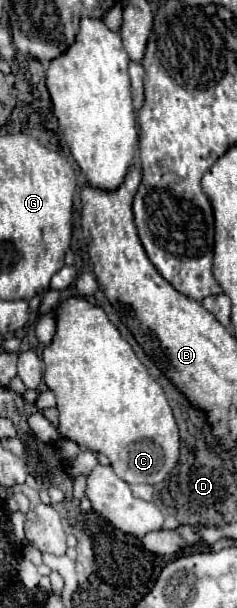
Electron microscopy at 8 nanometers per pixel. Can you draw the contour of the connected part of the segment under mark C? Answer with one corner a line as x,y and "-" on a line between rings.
67,298
57,312
59,332
55,332
55,340
43,350
43,380
57,396
59,432
81,448
105,454
111,460
115,474
129,484
163,482
179,460
179,430
163,388
151,378
149,370
139,362
129,342
121,338
119,330
101,308
91,306
81,298

